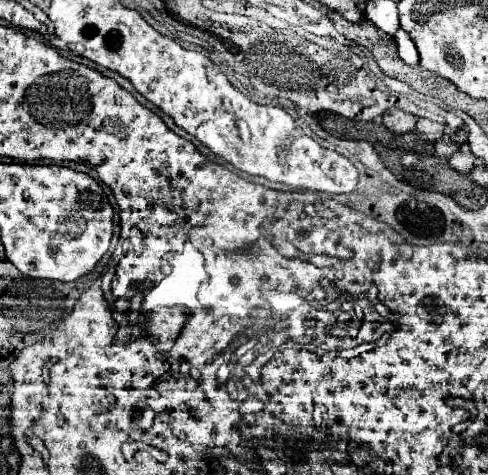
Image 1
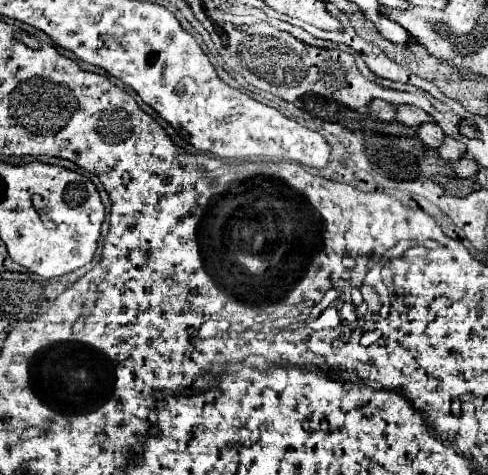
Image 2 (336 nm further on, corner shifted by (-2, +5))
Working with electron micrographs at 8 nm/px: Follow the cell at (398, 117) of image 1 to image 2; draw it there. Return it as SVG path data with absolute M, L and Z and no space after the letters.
M374 99L368 107L370 107L370 113L382 121L394 121L396 119L396 107L382 101L382 99Z

